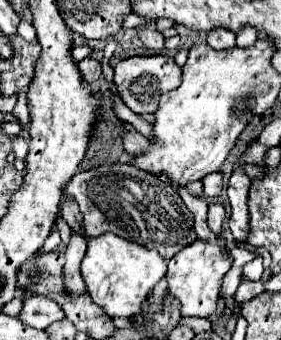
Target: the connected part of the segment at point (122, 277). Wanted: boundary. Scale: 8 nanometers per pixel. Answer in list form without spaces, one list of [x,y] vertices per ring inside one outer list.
[[[63,193],[61,199],[61,217],[67,221],[73,233],[79,233],[87,237],[87,253],[81,263],[81,275],[87,285],[87,293],[91,299],[111,317],[125,317],[135,319],[139,313],[143,313],[143,303],[151,295],[151,289],[165,277],[167,263],[157,251],[143,249],[141,245],[135,245],[133,241],[115,237],[115,233],[105,233],[99,237],[89,237],[79,221],[79,209],[71,197]]]

